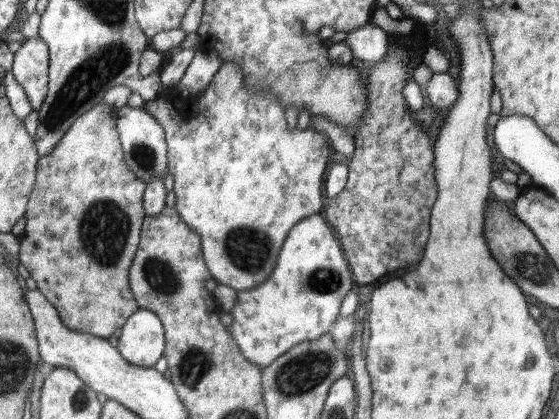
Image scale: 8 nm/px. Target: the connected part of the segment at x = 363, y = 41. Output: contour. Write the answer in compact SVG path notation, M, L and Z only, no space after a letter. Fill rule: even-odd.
M372 22L347 32L348 36L342 42L352 51L353 58L362 60L362 63L378 62L388 52L388 33Z

